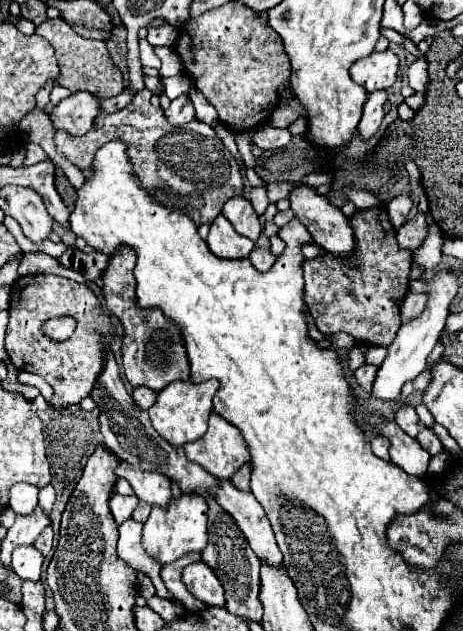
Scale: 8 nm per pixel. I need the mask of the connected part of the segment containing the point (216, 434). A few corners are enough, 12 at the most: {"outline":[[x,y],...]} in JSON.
{"outline":[[211,412],[207,432],[183,448],[221,480],[249,462],[241,432]]}

